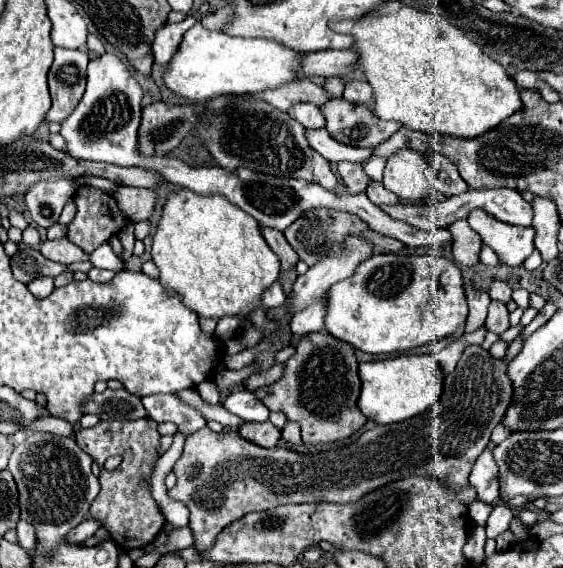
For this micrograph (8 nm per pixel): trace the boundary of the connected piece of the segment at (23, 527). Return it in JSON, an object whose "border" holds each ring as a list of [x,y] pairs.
{"border":[[[24,520],[18,522],[16,534],[18,534],[18,544],[20,544],[24,550],[32,550],[32,548],[36,546],[36,542],[38,542],[34,528],[32,528],[28,522],[24,522]]]}

